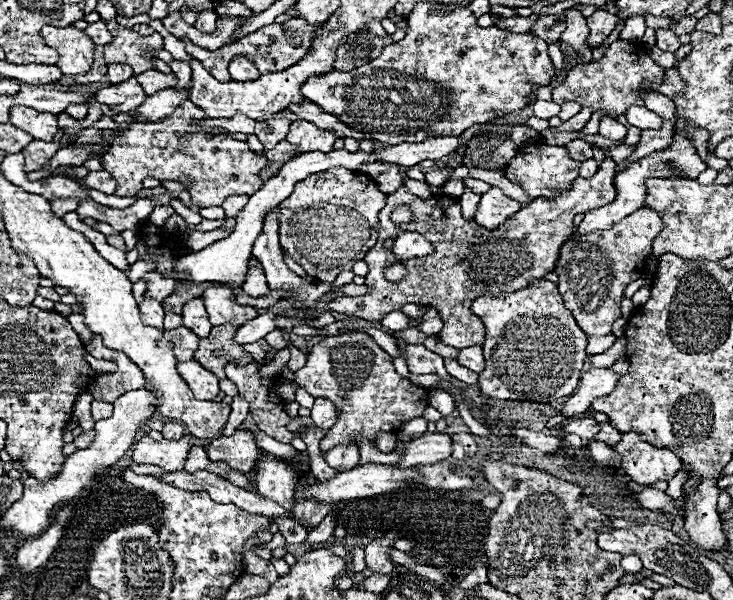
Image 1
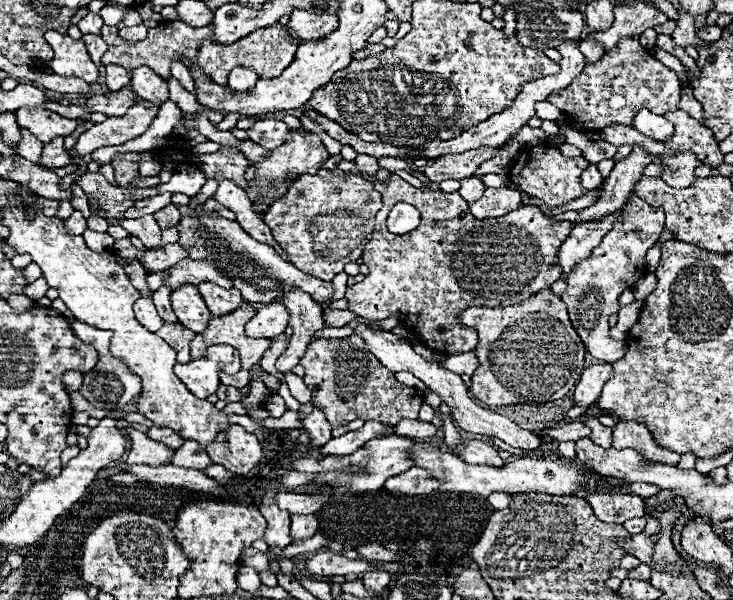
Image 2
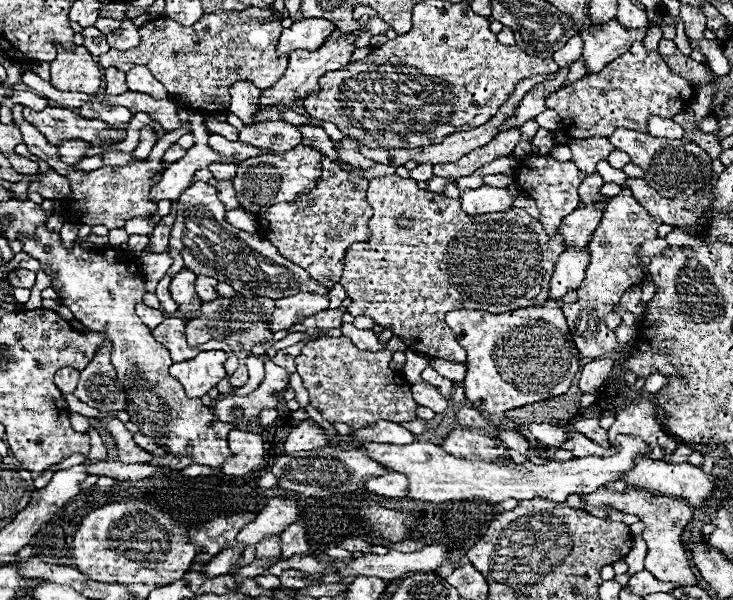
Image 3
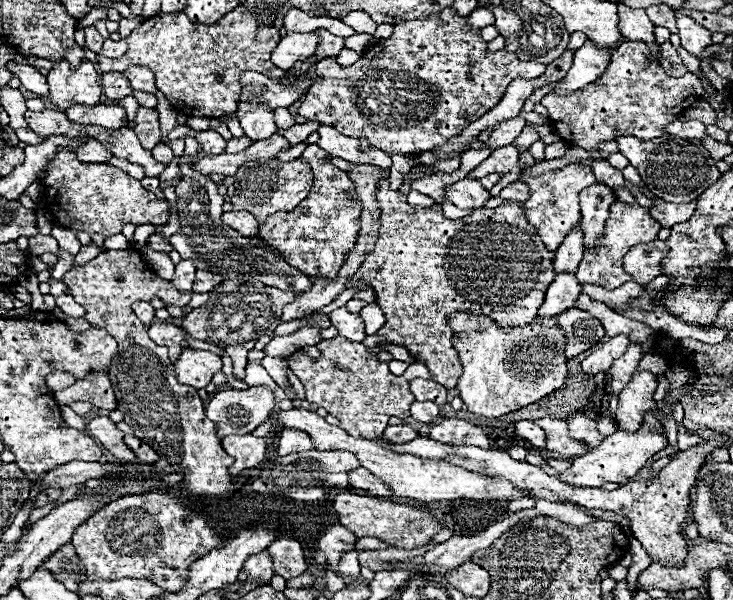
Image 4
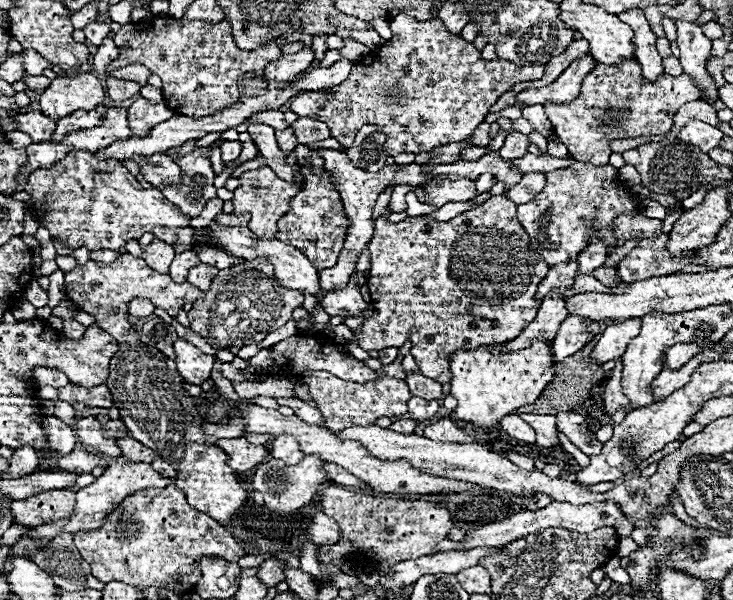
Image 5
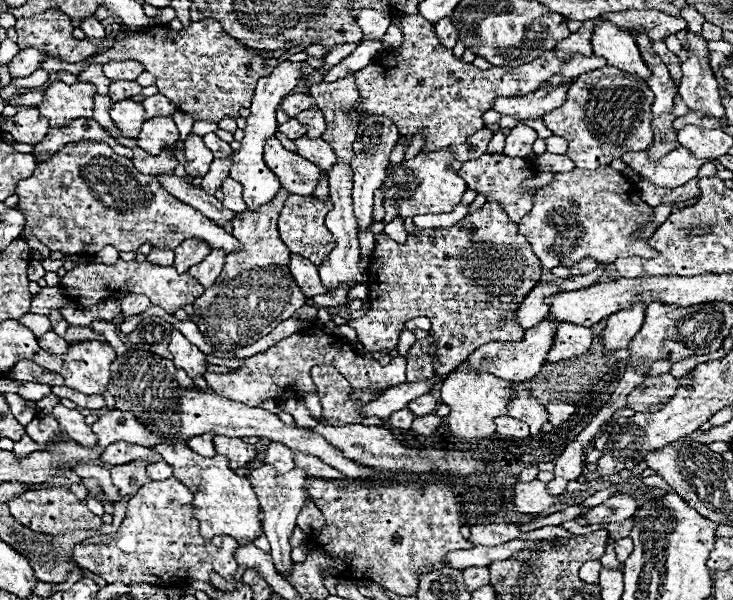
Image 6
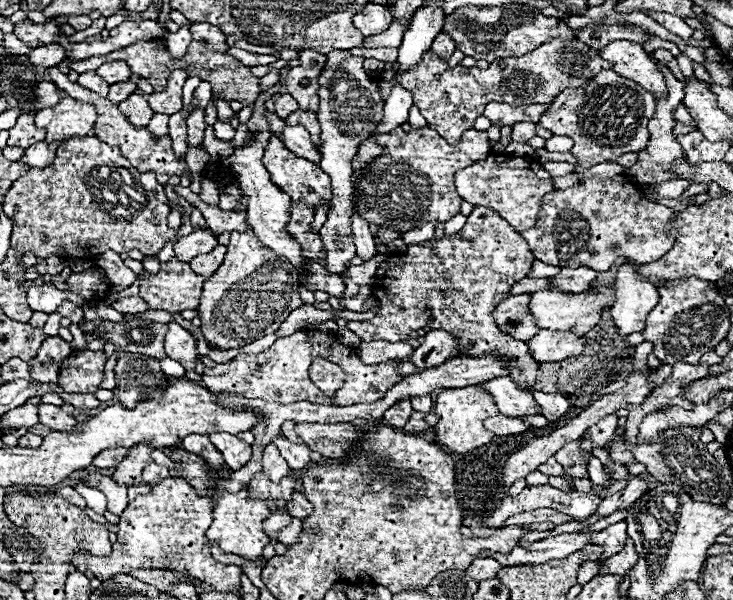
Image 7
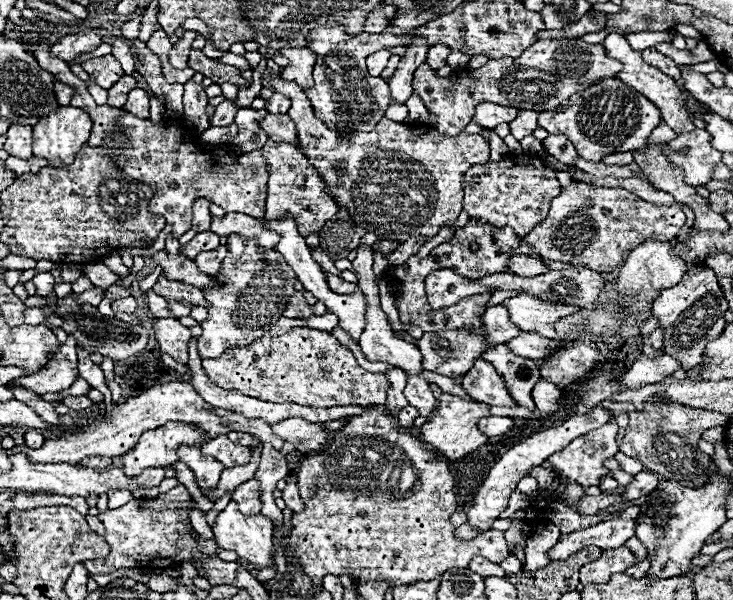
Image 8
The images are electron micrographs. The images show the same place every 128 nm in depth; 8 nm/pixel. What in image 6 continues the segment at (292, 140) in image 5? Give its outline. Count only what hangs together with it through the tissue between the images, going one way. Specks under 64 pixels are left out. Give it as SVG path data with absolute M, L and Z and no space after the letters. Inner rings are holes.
M290 118L286 124L280 124L278 130L282 134L286 134L290 140L296 140L296 138L300 138L300 136L304 136L308 132L308 126L304 126L302 122L298 122L296 118Z

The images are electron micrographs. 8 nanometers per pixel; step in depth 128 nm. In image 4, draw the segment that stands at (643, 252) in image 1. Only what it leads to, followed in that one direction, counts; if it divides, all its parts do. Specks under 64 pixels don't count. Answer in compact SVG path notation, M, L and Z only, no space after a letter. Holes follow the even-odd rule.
M616 200L610 206L610 218L606 220L606 234L602 236L602 244L598 248L596 254L584 254L584 260L578 266L576 278L580 280L580 284L598 284L606 290L614 290L620 284L632 280L630 274L626 274L622 270L622 258L624 254L640 242L648 242L648 240L656 240L656 234L662 226L640 206L640 204L626 204ZM578 308L562 312L558 316L558 324L562 326L566 338L566 348L564 348L566 358L578 356L580 352L602 342L602 338L606 336L600 320Z

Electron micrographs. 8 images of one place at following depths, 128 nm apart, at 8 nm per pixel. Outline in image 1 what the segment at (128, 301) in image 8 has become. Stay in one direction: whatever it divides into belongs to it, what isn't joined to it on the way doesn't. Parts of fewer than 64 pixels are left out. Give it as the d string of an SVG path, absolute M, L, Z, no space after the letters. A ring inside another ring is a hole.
M142 298L142 302L140 302L140 316L142 316L142 322L146 326L162 330L164 310L162 310L162 304L158 300L154 300L154 298Z

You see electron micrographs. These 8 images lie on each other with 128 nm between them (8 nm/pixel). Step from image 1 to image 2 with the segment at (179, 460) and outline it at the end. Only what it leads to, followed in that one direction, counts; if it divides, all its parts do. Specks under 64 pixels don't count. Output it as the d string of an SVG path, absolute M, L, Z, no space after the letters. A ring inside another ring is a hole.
M126 426L124 430L132 440L132 450L128 454L127 464L144 464L148 466L170 464L170 458L174 454L174 450L168 450L160 442L152 442L144 432L138 432L132 426Z

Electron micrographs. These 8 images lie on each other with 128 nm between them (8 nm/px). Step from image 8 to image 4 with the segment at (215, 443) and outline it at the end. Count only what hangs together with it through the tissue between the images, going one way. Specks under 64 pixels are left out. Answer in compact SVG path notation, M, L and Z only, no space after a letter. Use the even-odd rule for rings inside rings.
M252 434L246 436L226 436L222 438L224 450L234 456L234 464L230 466L230 474L240 474L246 468L256 468L264 460L266 440L256 438Z

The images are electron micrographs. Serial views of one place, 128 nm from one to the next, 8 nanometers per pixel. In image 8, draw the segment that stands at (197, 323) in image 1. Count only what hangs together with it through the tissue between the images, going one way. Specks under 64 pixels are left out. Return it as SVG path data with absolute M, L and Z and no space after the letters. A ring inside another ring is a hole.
M206 230L206 232L196 234L186 246L182 246L180 254L184 254L186 258L196 258L196 254L206 252L206 250L214 250L216 246L220 246L220 236Z

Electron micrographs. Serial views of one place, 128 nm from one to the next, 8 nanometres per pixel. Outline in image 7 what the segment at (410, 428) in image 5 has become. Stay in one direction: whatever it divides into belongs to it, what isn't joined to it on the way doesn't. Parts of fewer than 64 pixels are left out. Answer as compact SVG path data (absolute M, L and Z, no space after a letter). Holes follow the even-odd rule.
M408 400L396 402L396 406L390 406L390 410L384 412L382 420L394 428L402 428L410 418L410 412L412 412L412 406L408 406Z

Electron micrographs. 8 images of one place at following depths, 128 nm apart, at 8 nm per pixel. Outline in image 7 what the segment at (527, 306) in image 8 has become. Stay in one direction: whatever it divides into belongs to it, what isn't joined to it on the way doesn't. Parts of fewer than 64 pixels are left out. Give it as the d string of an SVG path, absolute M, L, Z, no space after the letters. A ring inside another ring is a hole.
M594 288L580 294L568 294L560 290L540 290L530 294L528 312L532 314L536 326L546 330L568 330L572 334L584 336L590 328L596 326L600 320L600 312L614 304L614 290L612 288Z

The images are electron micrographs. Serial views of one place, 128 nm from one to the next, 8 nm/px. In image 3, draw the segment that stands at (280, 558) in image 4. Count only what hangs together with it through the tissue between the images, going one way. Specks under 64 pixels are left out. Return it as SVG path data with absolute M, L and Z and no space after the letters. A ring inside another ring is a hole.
M294 522L290 524L282 534L280 534L280 550L282 550L282 560L288 560L296 554L306 556L308 550L308 542L304 538L304 528L302 524Z

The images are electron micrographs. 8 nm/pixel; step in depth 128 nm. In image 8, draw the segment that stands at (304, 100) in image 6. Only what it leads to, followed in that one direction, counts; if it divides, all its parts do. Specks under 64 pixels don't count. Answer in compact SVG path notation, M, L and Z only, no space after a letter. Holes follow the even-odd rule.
M274 92L270 100L266 100L266 110L270 114L286 114L290 108L290 98L286 98L284 94Z

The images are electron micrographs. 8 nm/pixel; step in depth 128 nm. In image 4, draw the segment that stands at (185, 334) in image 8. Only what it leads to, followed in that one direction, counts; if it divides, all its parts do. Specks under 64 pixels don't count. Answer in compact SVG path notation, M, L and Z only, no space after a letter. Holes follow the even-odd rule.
M184 348L180 358L174 362L174 370L182 384L202 390L212 380L212 376L222 370L222 360L220 356L206 350Z

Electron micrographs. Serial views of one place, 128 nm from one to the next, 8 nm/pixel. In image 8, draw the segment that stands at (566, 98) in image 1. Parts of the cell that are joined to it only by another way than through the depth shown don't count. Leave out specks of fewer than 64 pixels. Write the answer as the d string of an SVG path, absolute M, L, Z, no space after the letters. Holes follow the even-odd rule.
M604 78L604 82L574 94L568 104L558 106L558 110L540 112L538 124L550 134L564 134L584 160L600 162L604 154L640 148L658 126L658 108L636 90L624 86L618 78Z

